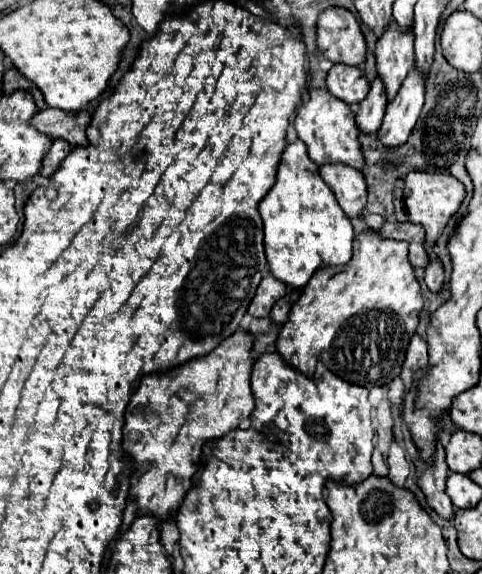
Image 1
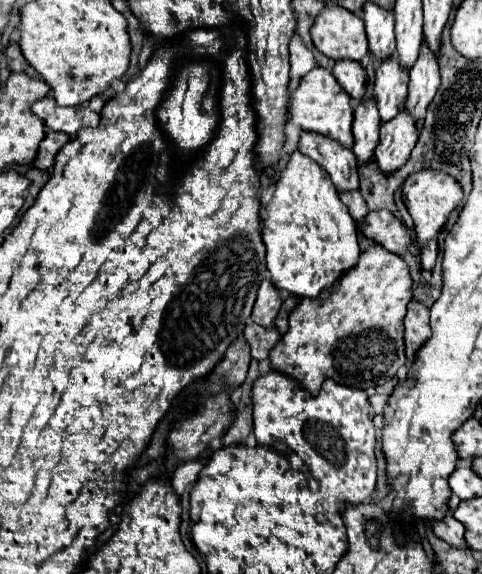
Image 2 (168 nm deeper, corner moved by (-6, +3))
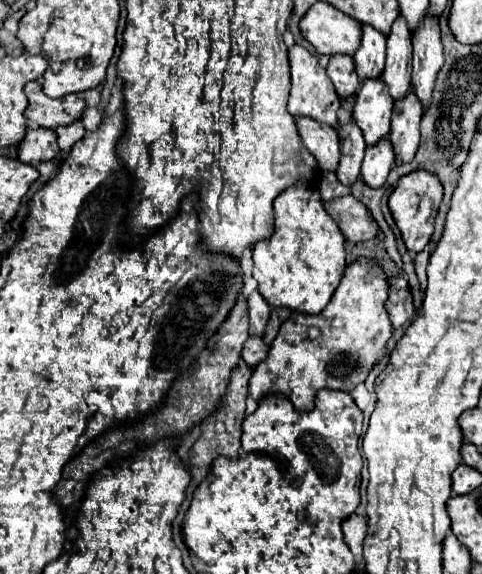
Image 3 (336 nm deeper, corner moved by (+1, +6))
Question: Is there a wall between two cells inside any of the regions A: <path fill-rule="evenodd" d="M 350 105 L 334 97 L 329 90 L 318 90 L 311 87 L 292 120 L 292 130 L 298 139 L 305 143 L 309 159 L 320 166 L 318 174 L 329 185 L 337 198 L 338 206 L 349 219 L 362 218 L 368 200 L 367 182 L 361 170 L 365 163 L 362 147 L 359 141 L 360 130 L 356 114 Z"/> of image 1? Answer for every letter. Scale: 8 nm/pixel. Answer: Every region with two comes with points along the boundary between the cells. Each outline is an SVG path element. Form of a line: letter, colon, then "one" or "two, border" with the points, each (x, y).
A: two, border (320, 166), (323, 163), (342, 163), (360, 171)

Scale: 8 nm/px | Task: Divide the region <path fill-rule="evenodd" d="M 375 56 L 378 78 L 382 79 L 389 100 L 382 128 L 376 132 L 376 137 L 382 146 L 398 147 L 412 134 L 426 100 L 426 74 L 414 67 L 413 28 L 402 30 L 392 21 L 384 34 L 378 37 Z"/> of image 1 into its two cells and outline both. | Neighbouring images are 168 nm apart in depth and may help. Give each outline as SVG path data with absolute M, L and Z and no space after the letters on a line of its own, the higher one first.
M392 21L384 34L378 37L375 49L376 67L378 78L382 79L382 86L385 87L388 100L393 100L405 77L414 68L414 31L413 28L408 30L399 29Z
M414 67L409 71L399 92L388 102L382 128L376 132L382 146L398 147L412 134L426 100L426 74Z

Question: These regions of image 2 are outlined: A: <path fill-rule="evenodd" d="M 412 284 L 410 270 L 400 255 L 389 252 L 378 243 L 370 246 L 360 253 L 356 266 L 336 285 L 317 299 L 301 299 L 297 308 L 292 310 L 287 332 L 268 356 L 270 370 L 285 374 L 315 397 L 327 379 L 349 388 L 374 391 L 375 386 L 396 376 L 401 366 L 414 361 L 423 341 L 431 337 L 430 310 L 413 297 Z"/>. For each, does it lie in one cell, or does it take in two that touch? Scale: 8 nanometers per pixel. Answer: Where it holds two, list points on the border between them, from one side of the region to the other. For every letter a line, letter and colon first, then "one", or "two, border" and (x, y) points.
A: two, border (412, 296), (407, 304), (403, 318), (404, 354), (408, 362)

